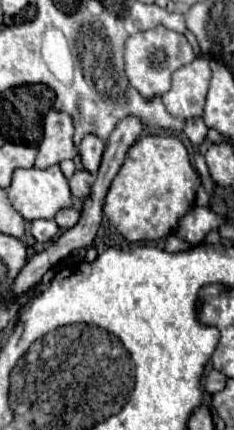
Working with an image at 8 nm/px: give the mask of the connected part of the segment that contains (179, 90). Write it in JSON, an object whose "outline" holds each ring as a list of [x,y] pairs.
{"outline":[[[200,57],[194,59],[190,65],[178,69],[172,77],[172,89],[166,91],[164,95],[156,95],[161,97],[162,103],[166,105],[166,111],[178,119],[192,119],[192,117],[202,117],[204,115],[204,103],[206,103],[206,93],[210,87],[210,67],[208,67],[208,59]]]}

